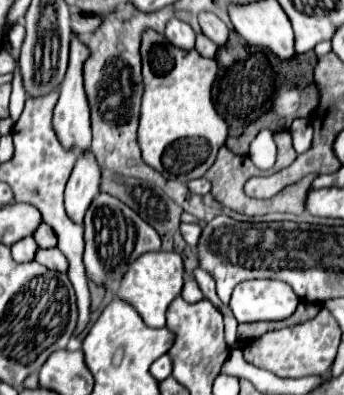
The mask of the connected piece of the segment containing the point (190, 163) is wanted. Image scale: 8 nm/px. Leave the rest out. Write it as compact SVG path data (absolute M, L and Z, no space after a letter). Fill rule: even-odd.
M144 31L140 55L144 95L138 145L142 159L166 179L188 183L190 179L204 177L228 137L228 125L216 113L210 93L218 71L216 61L198 55L196 49L182 51L180 47L170 47L164 33L158 31Z

